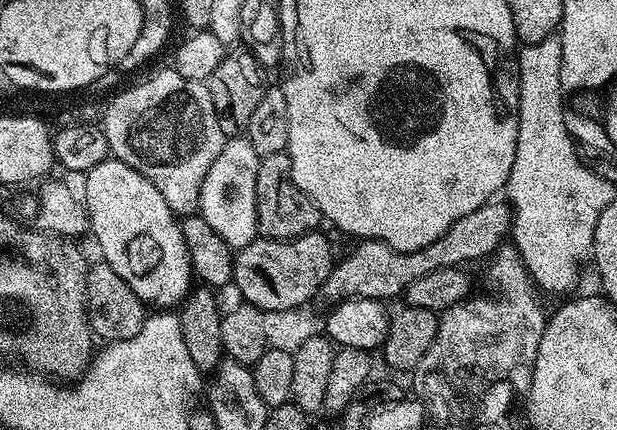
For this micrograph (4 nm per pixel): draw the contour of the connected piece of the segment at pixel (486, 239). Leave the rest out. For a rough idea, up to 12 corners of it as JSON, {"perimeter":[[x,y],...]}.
{"perimeter":[[505,200],[403,252],[361,240],[321,286],[329,304],[386,300],[436,269],[488,259],[510,237]]}

